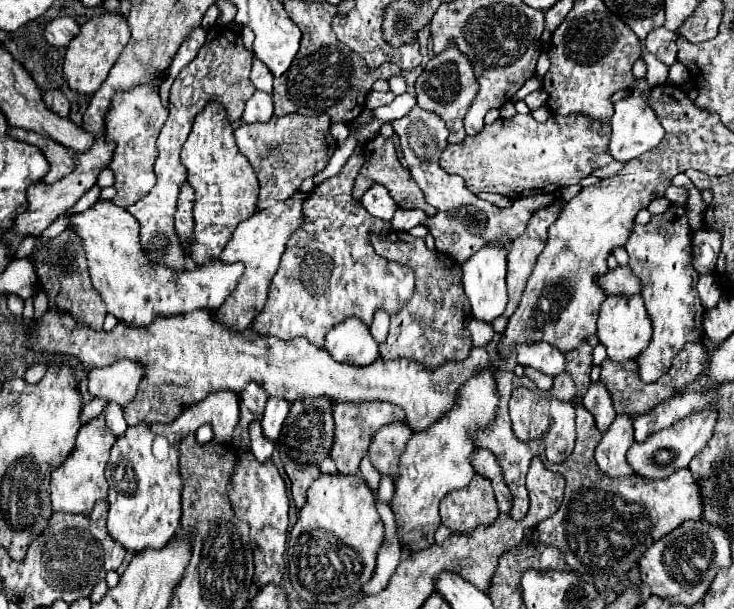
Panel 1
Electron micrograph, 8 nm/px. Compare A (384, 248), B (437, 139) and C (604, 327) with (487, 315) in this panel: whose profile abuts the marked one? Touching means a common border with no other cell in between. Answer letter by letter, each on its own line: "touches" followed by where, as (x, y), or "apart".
A: touches (465, 292)
B: touches (481, 248)
C: apart

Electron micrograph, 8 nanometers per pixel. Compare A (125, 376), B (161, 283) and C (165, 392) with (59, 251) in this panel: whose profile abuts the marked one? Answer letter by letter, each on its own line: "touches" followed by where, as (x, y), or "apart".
A: apart
B: touches (88, 268)
C: touches (91, 328)

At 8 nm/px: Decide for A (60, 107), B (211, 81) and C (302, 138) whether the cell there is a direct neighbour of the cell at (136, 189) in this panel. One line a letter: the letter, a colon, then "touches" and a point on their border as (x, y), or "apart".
A: apart
B: touches (154, 162)
C: apart

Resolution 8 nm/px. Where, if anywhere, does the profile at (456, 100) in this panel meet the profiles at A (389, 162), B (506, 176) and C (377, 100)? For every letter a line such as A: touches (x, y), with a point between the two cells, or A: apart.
A: apart
B: touches (459, 142)
C: apart

